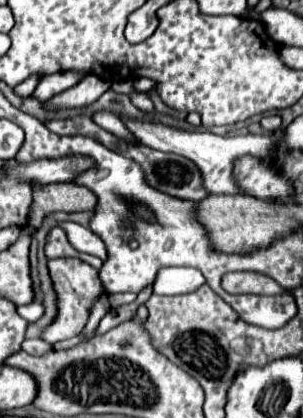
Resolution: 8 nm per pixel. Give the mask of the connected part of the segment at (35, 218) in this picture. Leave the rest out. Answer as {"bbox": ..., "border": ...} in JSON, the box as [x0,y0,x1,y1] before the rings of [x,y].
{"bbox":[27,182,95,228],"border":[[[75,182],[35,186],[27,224],[31,228],[39,228],[43,218],[57,210],[63,210],[63,212],[95,210],[95,194],[91,194],[91,190],[87,190],[85,186],[77,186]]]}

